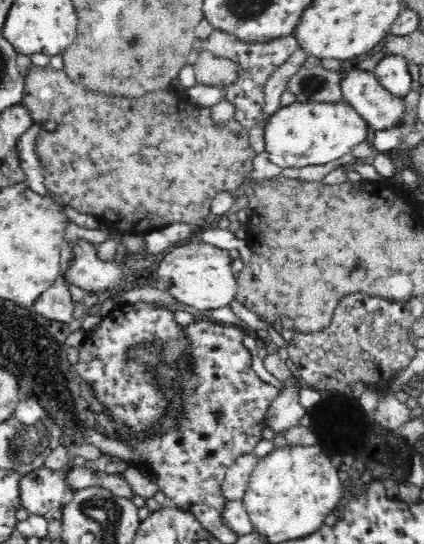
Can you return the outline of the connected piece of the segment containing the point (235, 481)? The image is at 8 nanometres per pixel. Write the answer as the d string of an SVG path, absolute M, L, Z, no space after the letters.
M254 453L241 454L232 466L226 469L222 492L228 501L240 501L259 457Z

